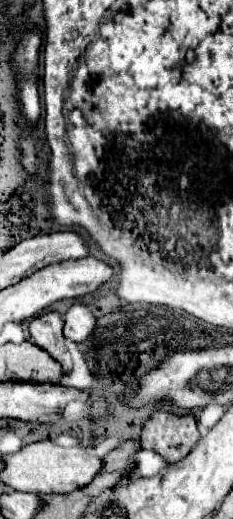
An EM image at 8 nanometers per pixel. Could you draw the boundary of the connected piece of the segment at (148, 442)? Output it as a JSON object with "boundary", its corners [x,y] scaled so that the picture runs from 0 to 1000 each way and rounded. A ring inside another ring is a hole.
{"boundary":[[[665,790],[614,817],[605,832],[614,863],[682,871],[725,890],[794,882],[845,848],[854,829],[837,802],[751,798],[725,790]]]}

